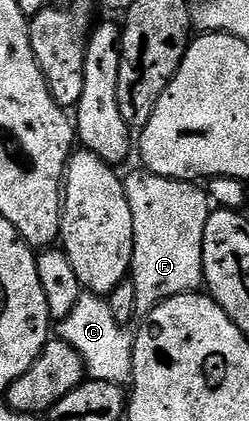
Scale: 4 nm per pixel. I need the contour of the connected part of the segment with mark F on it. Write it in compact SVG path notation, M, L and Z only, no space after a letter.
M144 168L126 173L123 184L132 220L131 280L136 284L137 314L146 318L159 303L202 287L203 234L213 206L198 183L160 177Z

